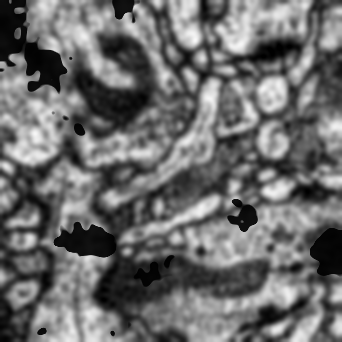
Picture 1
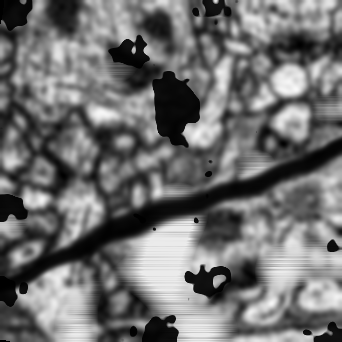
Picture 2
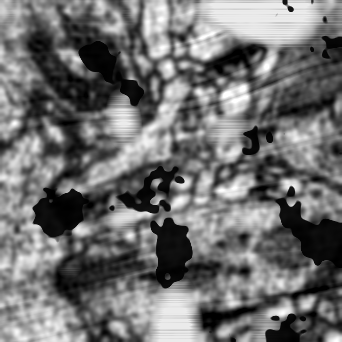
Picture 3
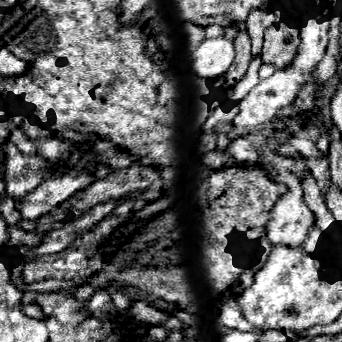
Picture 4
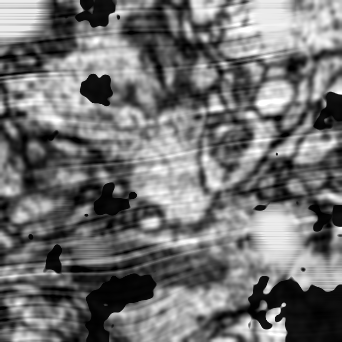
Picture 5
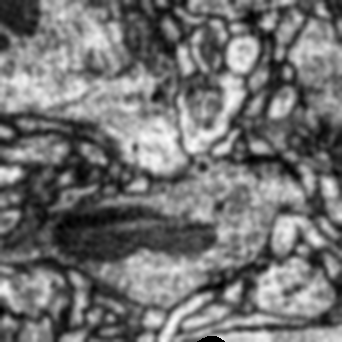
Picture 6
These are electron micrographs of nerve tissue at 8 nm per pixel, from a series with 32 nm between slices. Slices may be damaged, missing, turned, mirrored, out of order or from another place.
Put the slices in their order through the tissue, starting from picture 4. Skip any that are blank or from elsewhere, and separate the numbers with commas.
4, 5, 6, 2, 1, 3

